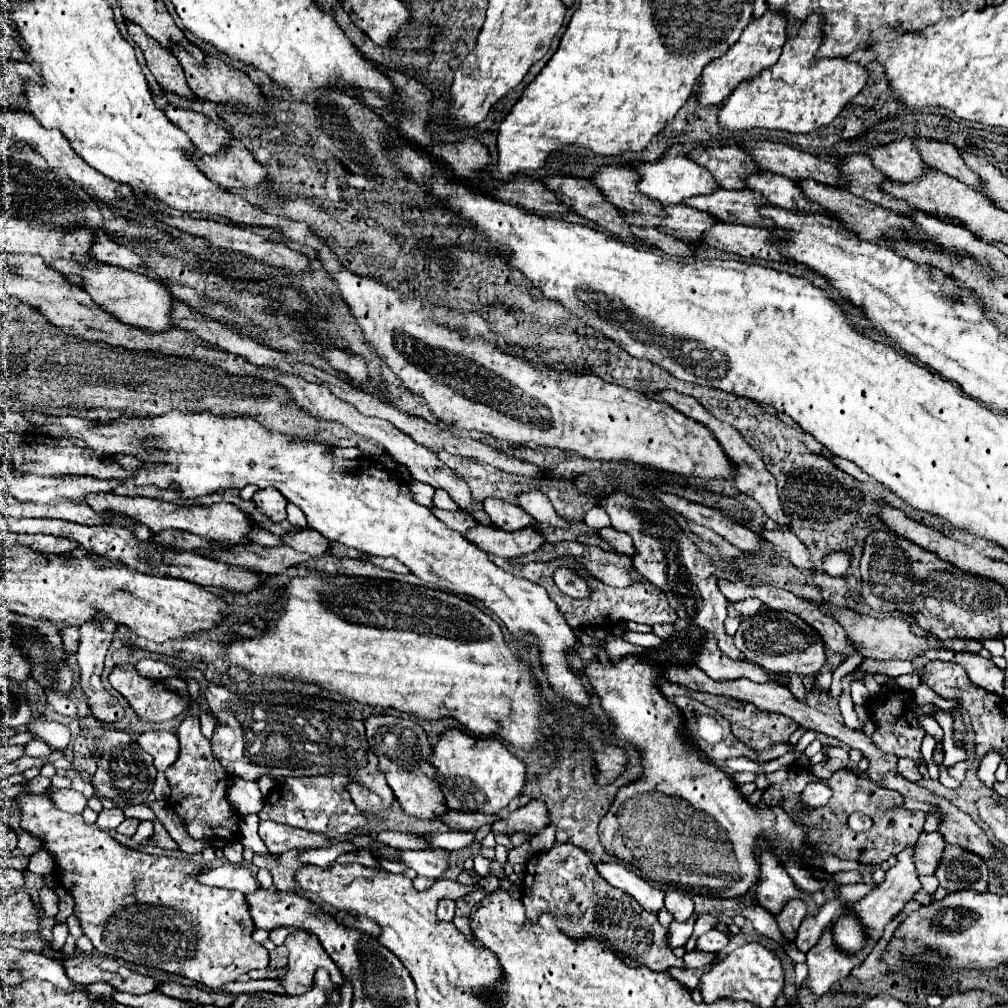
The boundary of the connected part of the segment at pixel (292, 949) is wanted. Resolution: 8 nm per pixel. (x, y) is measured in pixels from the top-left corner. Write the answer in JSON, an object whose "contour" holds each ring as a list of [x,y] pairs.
{"contour":[[[293,931],[287,937],[285,947],[289,949],[289,969],[287,969],[287,975],[279,979],[285,991],[289,995],[303,995],[313,987],[315,971],[323,967],[329,971],[333,981],[333,989],[329,991],[329,1005],[337,1007],[341,1001],[343,975],[333,963],[333,959],[325,953],[319,939],[305,931]]]}

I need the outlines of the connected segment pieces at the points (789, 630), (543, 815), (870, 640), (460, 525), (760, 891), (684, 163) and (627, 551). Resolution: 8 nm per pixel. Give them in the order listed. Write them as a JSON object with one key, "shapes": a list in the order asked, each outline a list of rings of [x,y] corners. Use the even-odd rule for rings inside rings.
{"shapes":[[[[769,611],[753,619],[741,621],[737,633],[733,635],[737,649],[743,657],[771,673],[797,673],[797,675],[815,675],[825,665],[823,641],[813,627],[803,619],[791,613]]],[[[533,799],[529,801],[525,807],[511,811],[507,817],[503,817],[501,821],[493,823],[493,833],[517,833],[517,831],[525,831],[525,833],[537,833],[539,829],[543,829],[549,823],[547,817],[547,807],[545,803]]],[[[825,603],[821,605],[821,613],[833,617],[845,631],[845,635],[849,637],[849,643],[863,655],[863,657],[871,657],[871,659],[915,659],[917,655],[921,655],[925,649],[951,649],[951,651],[969,651],[969,653],[979,653],[981,651],[981,643],[973,641],[973,639],[927,639],[925,635],[915,635],[911,631],[911,623],[907,617],[871,617],[871,615],[861,615],[857,611],[851,609],[829,609]]],[[[431,507],[431,513],[433,513],[437,519],[441,519],[449,529],[459,531],[459,533],[465,533],[465,531],[469,531],[471,527],[477,525],[477,521],[475,521],[469,513],[465,513],[465,511],[461,511],[461,509],[457,509],[457,511],[443,511],[443,509],[437,509],[437,507]]],[[[763,851],[759,855],[759,867],[761,867],[761,875],[757,881],[757,905],[763,907],[765,911],[769,911],[771,915],[779,915],[781,909],[787,905],[787,901],[791,899],[801,899],[807,905],[807,915],[817,915],[819,907],[813,901],[813,895],[801,891],[793,879],[787,875],[783,863],[771,853],[771,851]]],[[[665,155],[665,157],[661,157],[661,159],[655,161],[655,163],[637,163],[637,165],[633,165],[633,169],[641,175],[641,181],[637,183],[639,189],[641,189],[645,195],[649,195],[649,197],[661,201],[663,205],[679,205],[679,203],[683,203],[687,197],[709,195],[709,193],[713,193],[713,191],[719,189],[719,185],[717,185],[717,181],[713,179],[713,175],[711,175],[705,167],[701,167],[701,165],[697,165],[695,161],[691,161],[689,157]]],[[[613,527],[609,529],[601,529],[599,535],[603,535],[605,541],[609,541],[609,545],[617,551],[617,553],[623,553],[623,555],[633,555],[633,543],[631,543],[631,537],[625,535],[625,533],[619,533],[615,531]]]]}

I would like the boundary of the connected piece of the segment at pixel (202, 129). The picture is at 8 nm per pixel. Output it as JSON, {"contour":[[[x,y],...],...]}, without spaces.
{"contour":[[[173,103],[165,105],[165,115],[169,117],[169,121],[173,125],[177,125],[181,131],[187,133],[189,141],[203,153],[217,153],[223,149],[223,145],[233,137],[227,129],[215,125],[213,121],[209,121],[207,117],[203,117],[201,113],[177,107]]]}

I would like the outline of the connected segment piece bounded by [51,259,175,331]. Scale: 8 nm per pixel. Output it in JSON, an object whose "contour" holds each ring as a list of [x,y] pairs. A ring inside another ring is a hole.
{"contour":[[[59,259],[51,265],[51,269],[59,271],[63,277],[75,275],[81,277],[81,289],[91,295],[91,301],[97,307],[103,307],[103,311],[109,311],[109,315],[121,319],[121,323],[147,329],[147,331],[167,331],[173,327],[169,309],[175,303],[169,289],[161,285],[159,281],[147,277],[143,271],[129,271],[123,267],[113,267],[105,263],[75,263],[67,259]]]}

